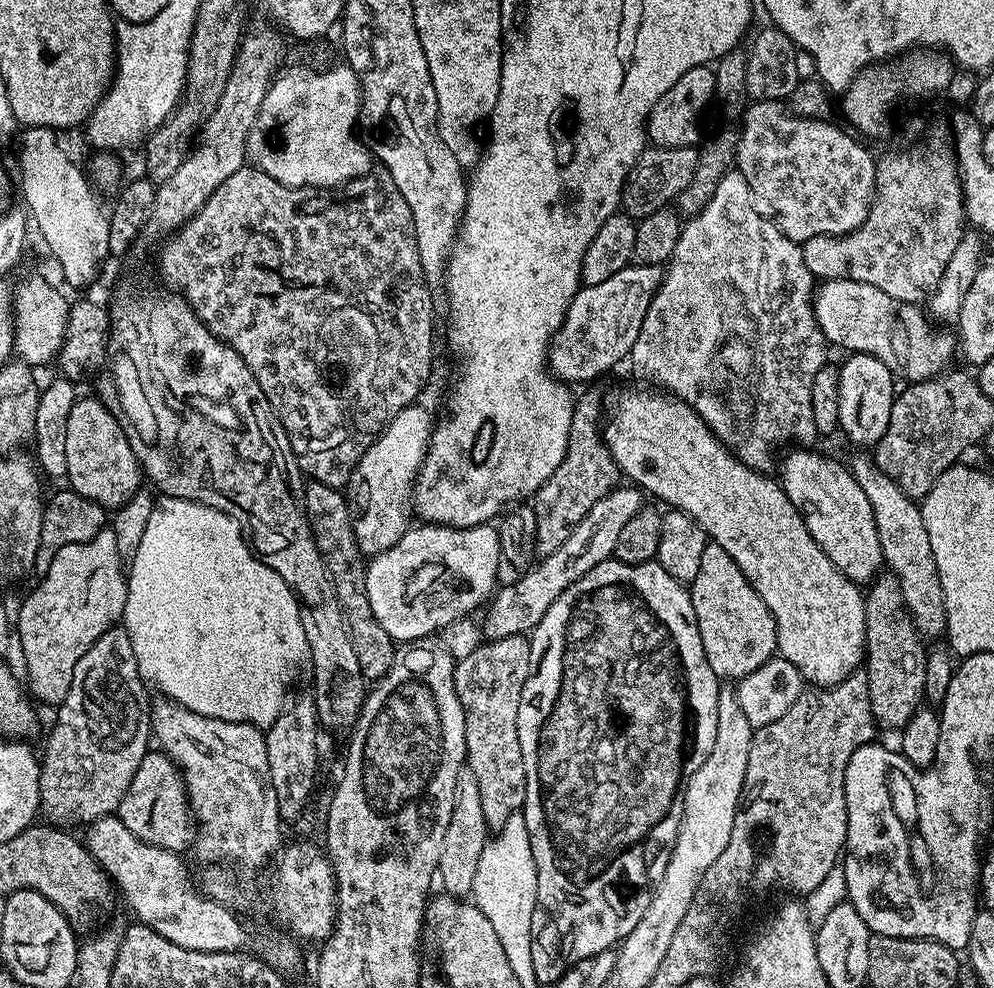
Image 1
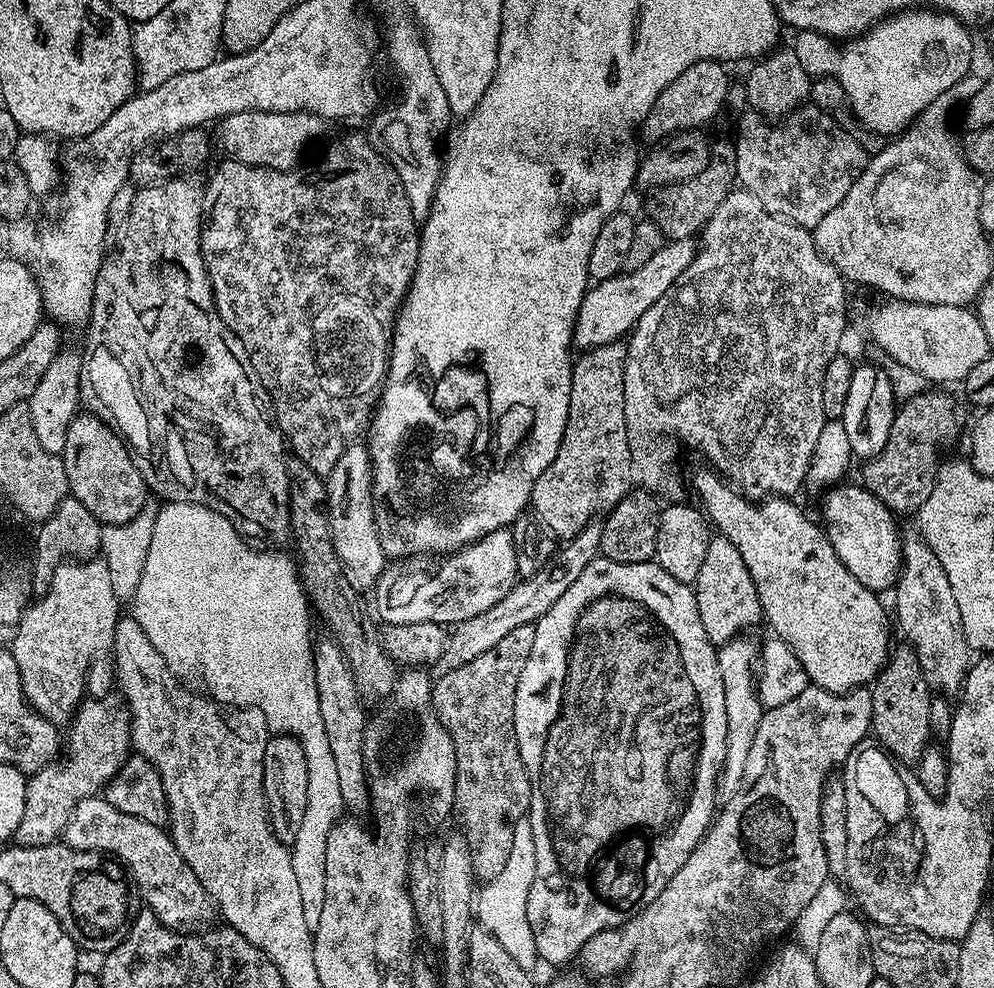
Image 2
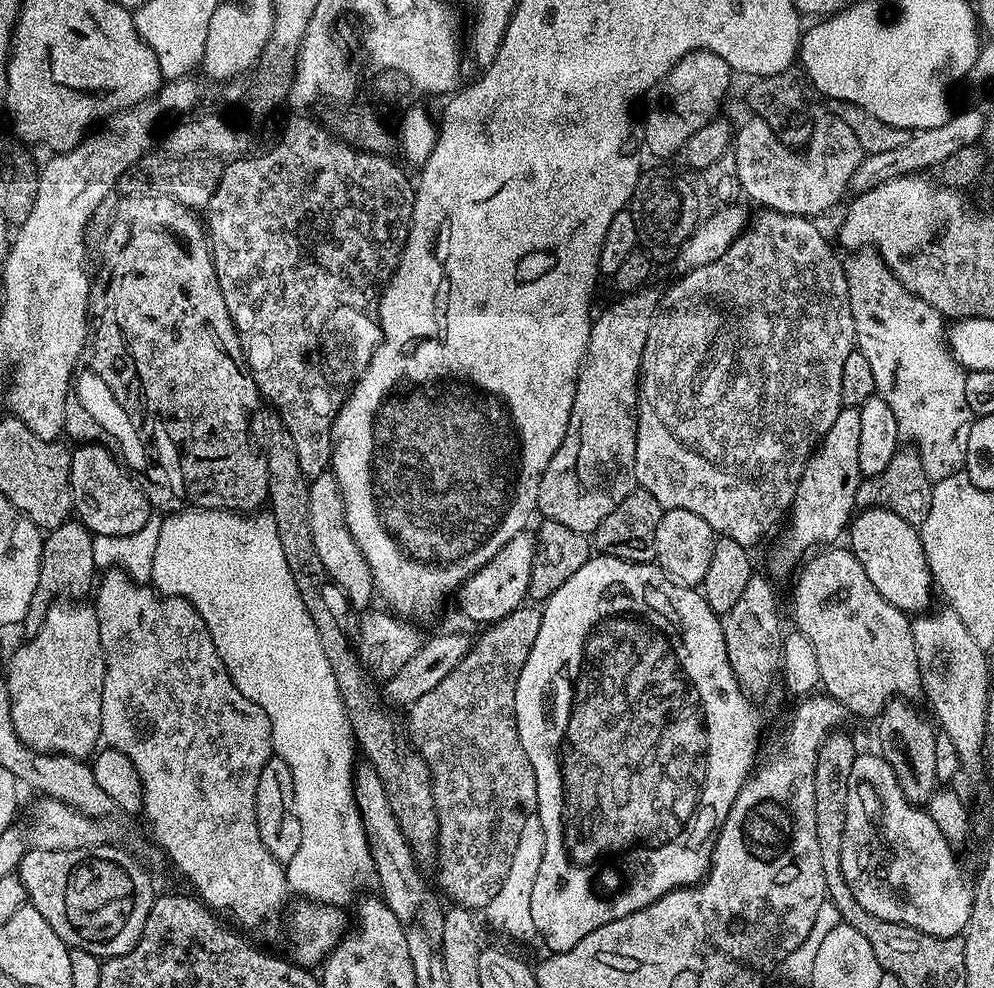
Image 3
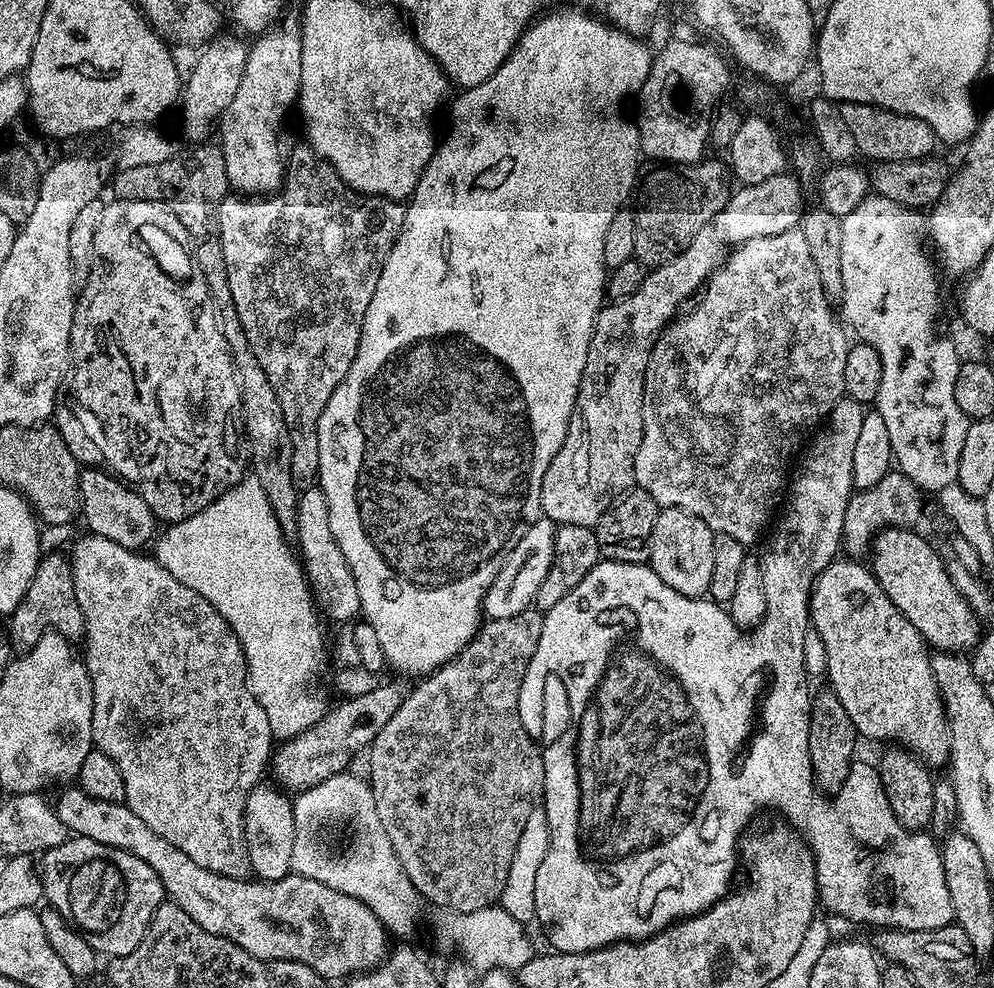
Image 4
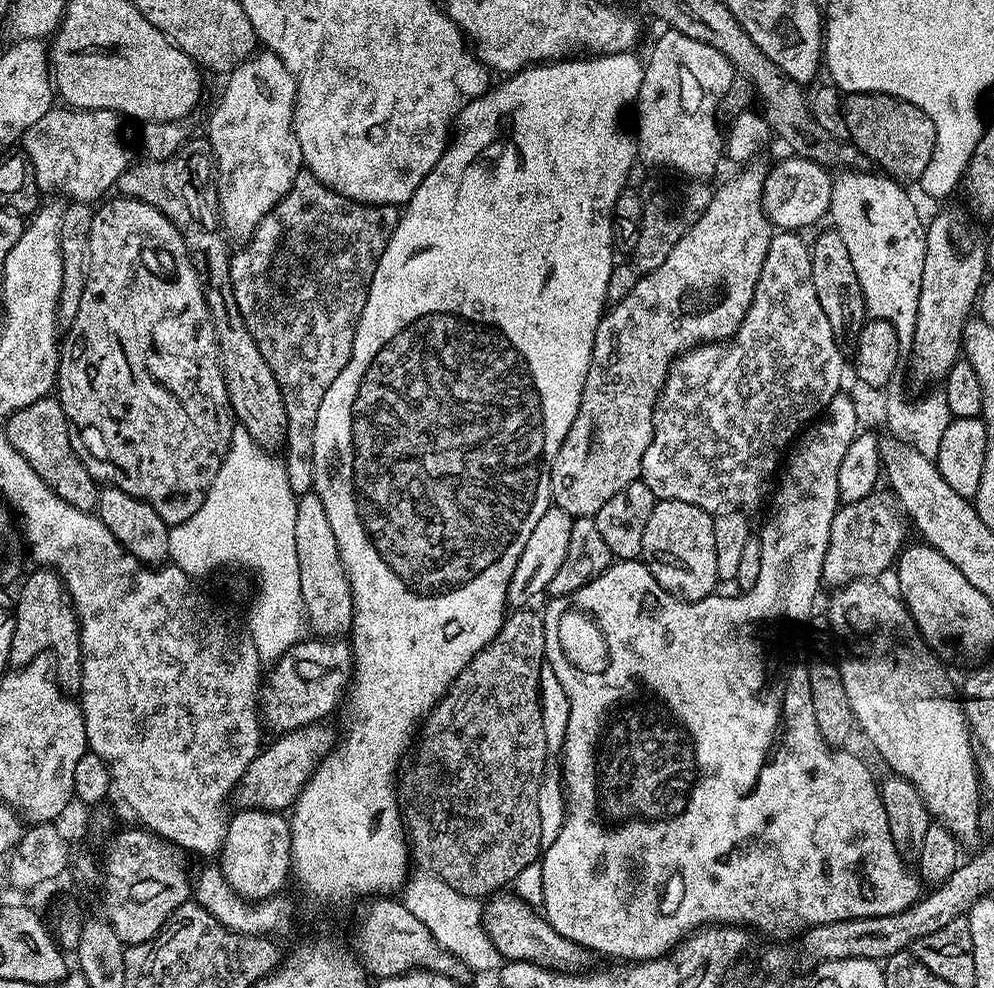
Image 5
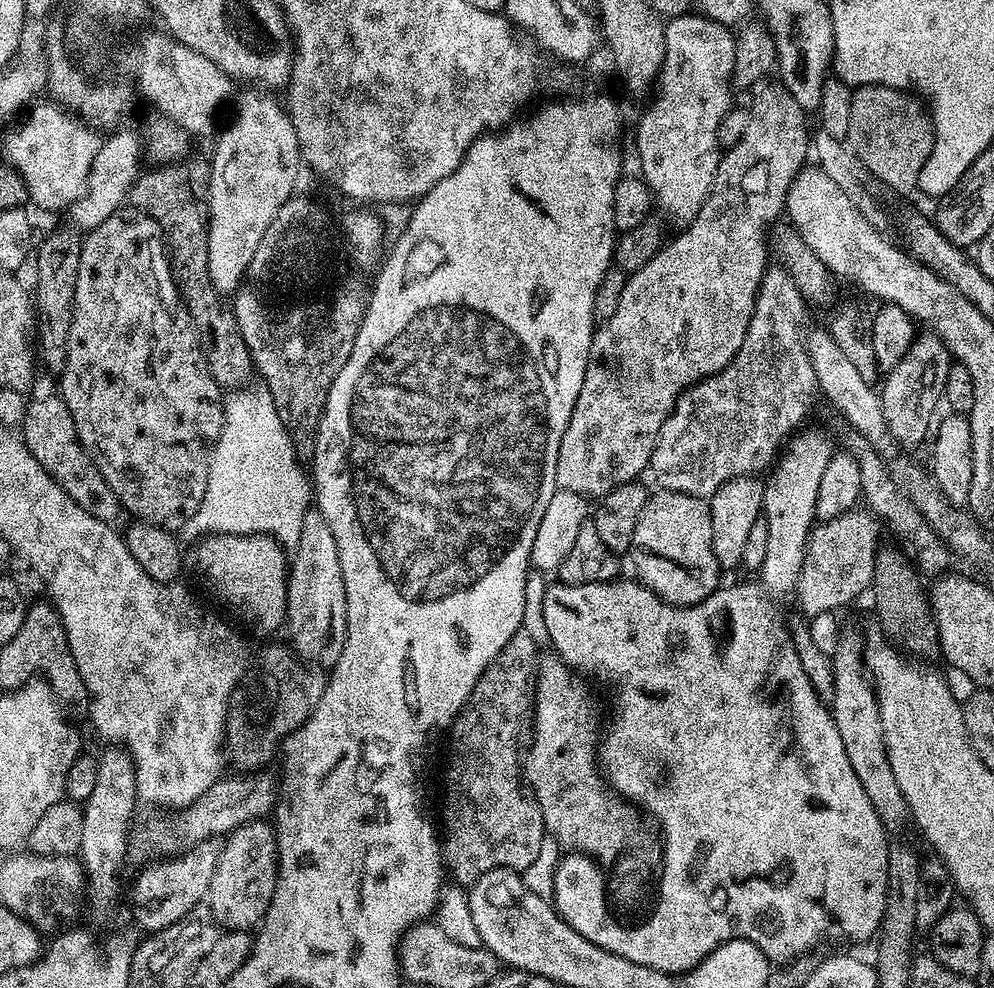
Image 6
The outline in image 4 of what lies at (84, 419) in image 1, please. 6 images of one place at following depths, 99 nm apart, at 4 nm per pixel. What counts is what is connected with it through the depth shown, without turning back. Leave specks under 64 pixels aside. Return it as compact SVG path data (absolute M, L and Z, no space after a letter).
M85 467L80 473L80 512L93 535L110 538L124 549L141 551L143 545L153 541L158 522L152 508L136 489L102 468Z

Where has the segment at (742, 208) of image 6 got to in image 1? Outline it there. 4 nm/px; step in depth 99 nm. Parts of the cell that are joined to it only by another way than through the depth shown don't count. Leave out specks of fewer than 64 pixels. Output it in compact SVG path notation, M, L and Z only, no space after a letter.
M588 392L575 401L570 422L570 438L568 449L554 474L531 497L530 507L536 519L536 535L534 537L534 552L537 557L549 556L586 518L590 506L617 487L622 473L616 467L614 458L608 453L604 444L602 431L602 412L600 416L600 396L596 392Z

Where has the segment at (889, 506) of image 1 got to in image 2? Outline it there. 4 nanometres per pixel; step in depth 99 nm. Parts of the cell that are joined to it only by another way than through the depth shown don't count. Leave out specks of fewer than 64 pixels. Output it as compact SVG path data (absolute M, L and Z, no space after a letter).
M919 534L905 535L900 541L900 577L896 579L895 592L895 623L896 620L900 623L903 639L914 650L929 688L940 694L959 693L970 667L970 649L962 630L962 610L958 610L954 590L950 590L950 578L946 578L938 554L930 550Z

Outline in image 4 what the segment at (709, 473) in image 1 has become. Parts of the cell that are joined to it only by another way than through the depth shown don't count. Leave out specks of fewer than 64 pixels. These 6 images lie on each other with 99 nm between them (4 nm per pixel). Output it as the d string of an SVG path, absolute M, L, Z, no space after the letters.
M837 558L828 564L826 570L816 577L816 583L812 586L810 624L821 635L822 642L825 643L826 662L828 663L826 679L828 678L829 682L832 683L829 684L830 690L838 698L838 702L842 702L842 706L846 706L846 714L850 714L850 722L854 722L857 733L861 737L869 736L872 740L895 742L897 745L907 748L923 764L927 764L929 769L937 770L936 768L942 767L943 764L945 767L950 760L948 754L948 716L944 713L944 700L940 696L940 684L934 678L929 645L920 637L920 631L901 614L898 606L894 606L894 602L890 602L890 598L882 590L879 582L877 582L876 575L872 572L871 567L864 565L863 568L860 562L852 558Z

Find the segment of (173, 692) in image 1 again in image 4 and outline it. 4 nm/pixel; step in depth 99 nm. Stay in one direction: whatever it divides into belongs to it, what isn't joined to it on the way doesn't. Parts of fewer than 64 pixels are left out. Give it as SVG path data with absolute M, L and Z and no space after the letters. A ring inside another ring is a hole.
M245 475L234 487L226 489L213 504L190 518L168 524L165 529L155 541L154 559L170 570L178 582L186 582L186 586L198 590L198 594L202 594L202 598L206 598L206 602L210 602L214 610L226 618L244 651L248 689L254 694L258 706L266 710L273 737L283 742L317 724L326 711L324 700L316 689L320 663L326 660L324 636L320 633L321 617L301 561L289 537L278 526L270 498L266 498L266 490L262 490L256 477ZM345 770L326 778L313 788L307 788L292 800L294 810L294 850L290 862L292 872L298 876L314 878L322 886L330 886L352 898L358 898L370 906L389 933L404 936L416 924L420 911L426 907L426 900L420 891L406 878L398 858L392 852L378 822L378 810L374 810L372 786L363 775L351 776ZM331 824L349 824L352 837L341 852L331 852L326 841L320 837L320 831Z

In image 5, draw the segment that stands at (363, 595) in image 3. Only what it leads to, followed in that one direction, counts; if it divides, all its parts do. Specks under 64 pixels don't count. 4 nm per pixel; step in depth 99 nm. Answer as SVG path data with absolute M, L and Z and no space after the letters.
M315 490L299 497L294 514L294 547L298 549L298 582L302 594L302 611L307 627L312 628L317 637L340 638L352 630L352 587L348 581L346 570L342 566L342 558L338 550L338 542L334 542L334 530L326 519L326 510L322 507L322 498L318 498Z

